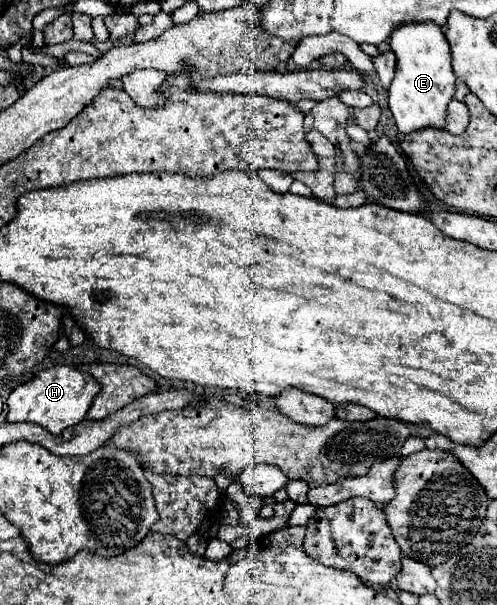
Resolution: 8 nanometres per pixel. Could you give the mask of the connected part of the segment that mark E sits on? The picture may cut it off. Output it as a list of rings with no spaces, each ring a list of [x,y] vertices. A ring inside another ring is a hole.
[[[412,21],[400,25],[390,35],[390,49],[396,55],[396,71],[388,87],[388,107],[400,133],[412,133],[428,125],[442,129],[446,123],[446,107],[454,99],[456,85],[456,77],[450,65],[450,47],[442,27],[432,21]]]

